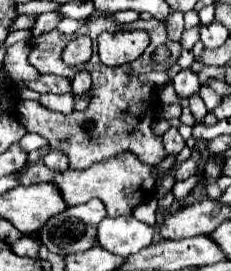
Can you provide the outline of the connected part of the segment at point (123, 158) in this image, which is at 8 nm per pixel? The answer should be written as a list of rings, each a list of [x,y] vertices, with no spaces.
[[[193,151],[193,155],[179,163],[179,165],[171,165],[169,169],[165,171],[157,171],[153,173],[153,165],[147,165],[143,161],[139,161],[139,157],[135,153],[119,153],[107,161],[101,161],[97,165],[91,165],[89,169],[83,169],[83,171],[65,171],[65,173],[53,173],[51,169],[45,169],[43,161],[37,161],[35,165],[23,169],[23,177],[21,177],[21,183],[23,185],[31,185],[31,183],[45,183],[45,181],[51,181],[51,183],[61,183],[63,181],[71,181],[71,189],[67,185],[67,193],[71,195],[71,205],[81,205],[93,197],[101,199],[107,207],[107,213],[109,217],[121,217],[121,215],[133,215],[133,209],[137,205],[141,205],[141,201],[147,199],[147,195],[151,197],[153,195],[153,189],[167,177],[167,175],[173,175],[175,181],[185,181],[193,175],[199,173],[199,167],[201,167],[201,151]]]

